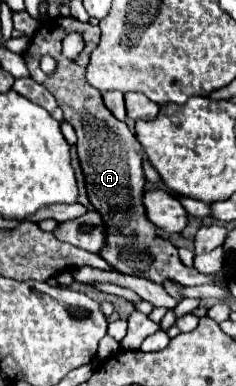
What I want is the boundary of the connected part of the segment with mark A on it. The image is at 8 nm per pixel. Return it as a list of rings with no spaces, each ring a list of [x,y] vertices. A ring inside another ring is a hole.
[[[56,17],[48,19],[48,33],[42,33],[42,37],[36,37],[36,43],[30,43],[28,49],[22,53],[26,67],[30,71],[30,77],[44,85],[58,101],[60,109],[64,111],[66,121],[74,127],[78,135],[78,159],[80,167],[84,171],[86,179],[86,191],[88,199],[94,207],[96,213],[100,213],[104,229],[106,229],[106,243],[104,251],[100,251],[100,257],[116,271],[122,275],[134,275],[134,277],[144,277],[152,283],[180,283],[180,285],[202,285],[202,283],[212,283],[214,275],[200,275],[194,267],[184,267],[178,259],[176,247],[160,239],[156,233],[156,227],[148,221],[146,209],[142,203],[144,197],[144,151],[138,139],[130,133],[126,123],[118,121],[102,103],[100,91],[96,91],[88,81],[84,79],[84,71],[88,65],[88,59],[92,51],[96,49],[100,39],[100,27],[92,27],[90,23],[82,23],[74,17]],[[70,31],[80,31],[84,35],[86,47],[76,59],[66,59],[62,55],[62,39]],[[42,55],[52,55],[58,61],[58,69],[54,75],[46,75],[40,69],[40,57]]]

